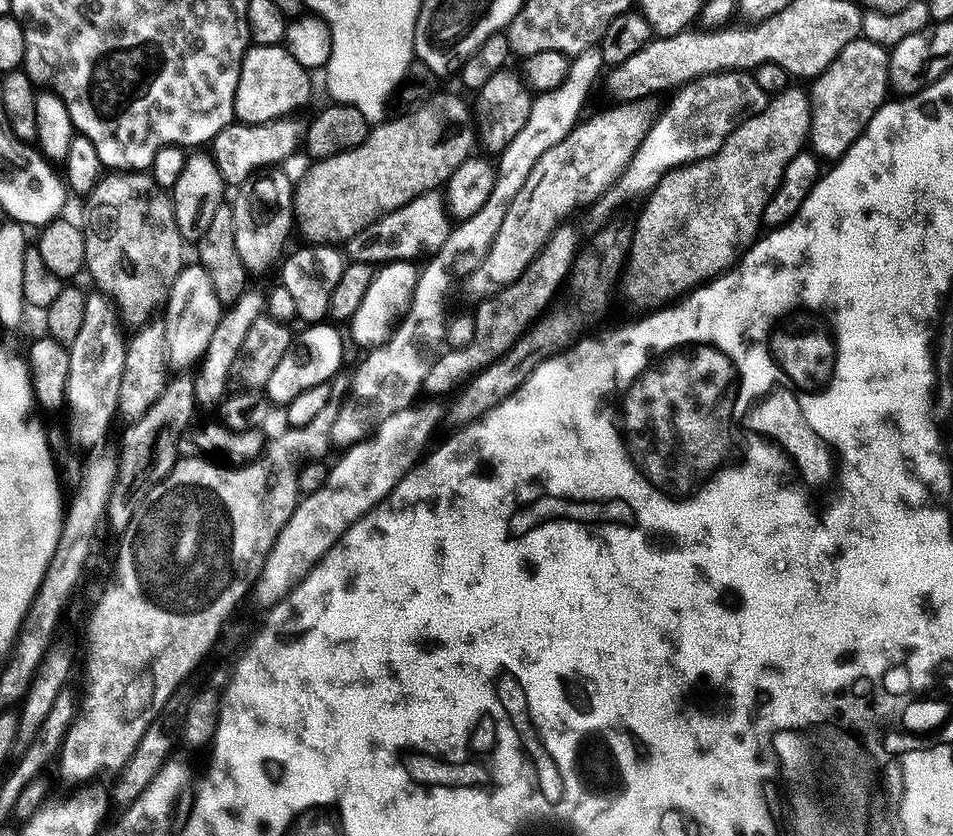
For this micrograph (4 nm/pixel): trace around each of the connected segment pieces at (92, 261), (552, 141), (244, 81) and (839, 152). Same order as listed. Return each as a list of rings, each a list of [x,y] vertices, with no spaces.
[[[112,170],[101,175],[92,192],[87,193],[84,204],[84,241],[86,258],[84,267],[97,289],[116,305],[125,325],[146,324],[153,317],[152,310],[161,305],[166,293],[176,280],[176,275],[185,267],[186,242],[178,230],[174,218],[171,195],[159,188],[154,178],[144,170]]]
[[[598,50],[579,52],[571,57],[562,86],[549,92],[541,92],[533,99],[530,118],[526,118],[526,126],[522,126],[522,130],[518,130],[518,134],[514,134],[512,141],[498,154],[498,159],[495,161],[494,190],[490,198],[486,198],[486,206],[482,206],[482,210],[478,210],[473,216],[463,217],[458,223],[460,225],[457,228],[455,225],[449,231],[446,242],[439,251],[441,257],[463,258],[466,254],[478,254],[483,258],[488,253],[498,234],[498,226],[502,226],[502,218],[506,218],[510,202],[514,202],[514,194],[518,194],[518,190],[526,186],[526,178],[530,178],[534,162],[538,162],[538,158],[542,158],[542,154],[546,154],[550,146],[558,146],[558,142],[562,142],[562,138],[566,138],[566,134],[570,134],[570,130],[576,127],[581,119],[580,111],[588,100],[588,87],[599,78],[600,68],[604,67],[604,59]]]
[[[252,44],[244,53],[240,63],[240,77],[236,91],[235,119],[241,124],[268,124],[271,120],[282,120],[291,117],[312,96],[312,80],[309,69],[302,67],[288,52],[284,44],[271,44],[262,46]]]
[[[863,38],[851,40],[842,54],[838,54],[838,58],[834,58],[834,62],[830,62],[830,66],[811,81],[810,148],[817,157],[835,162],[844,156],[866,130],[870,118],[874,118],[876,111],[889,99],[888,53],[889,49],[881,44]]]

